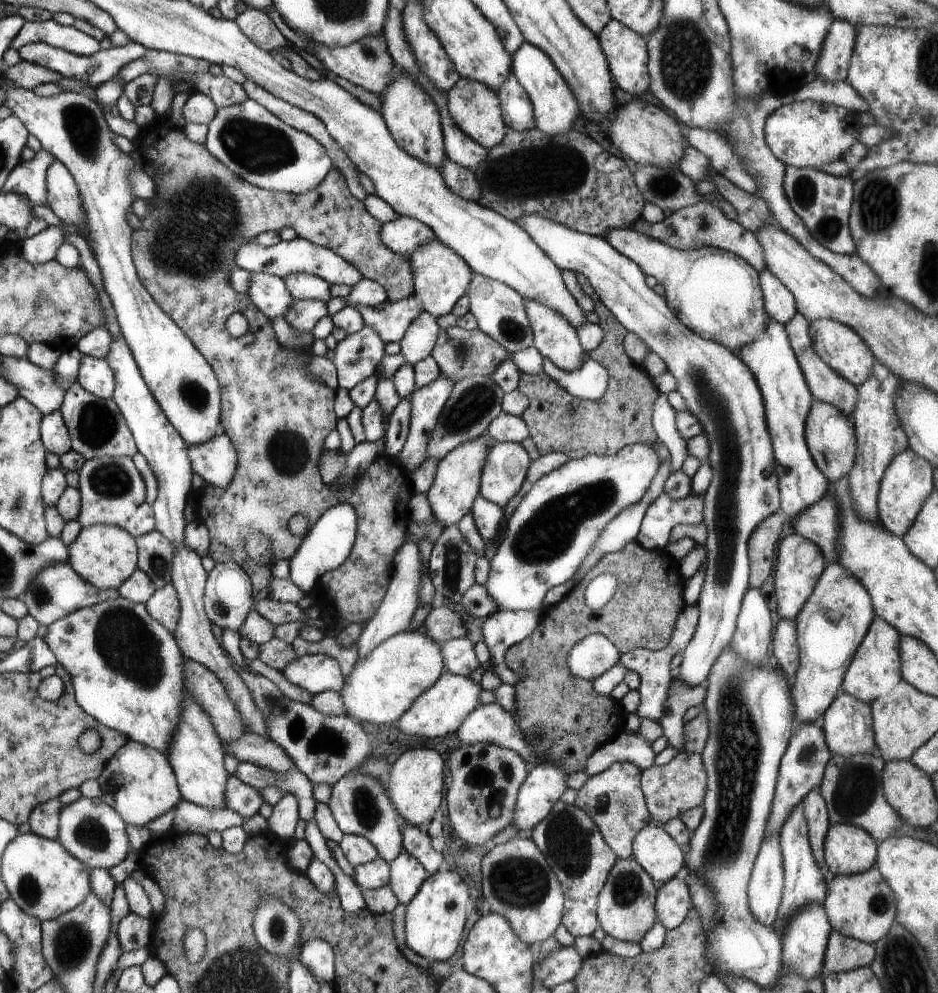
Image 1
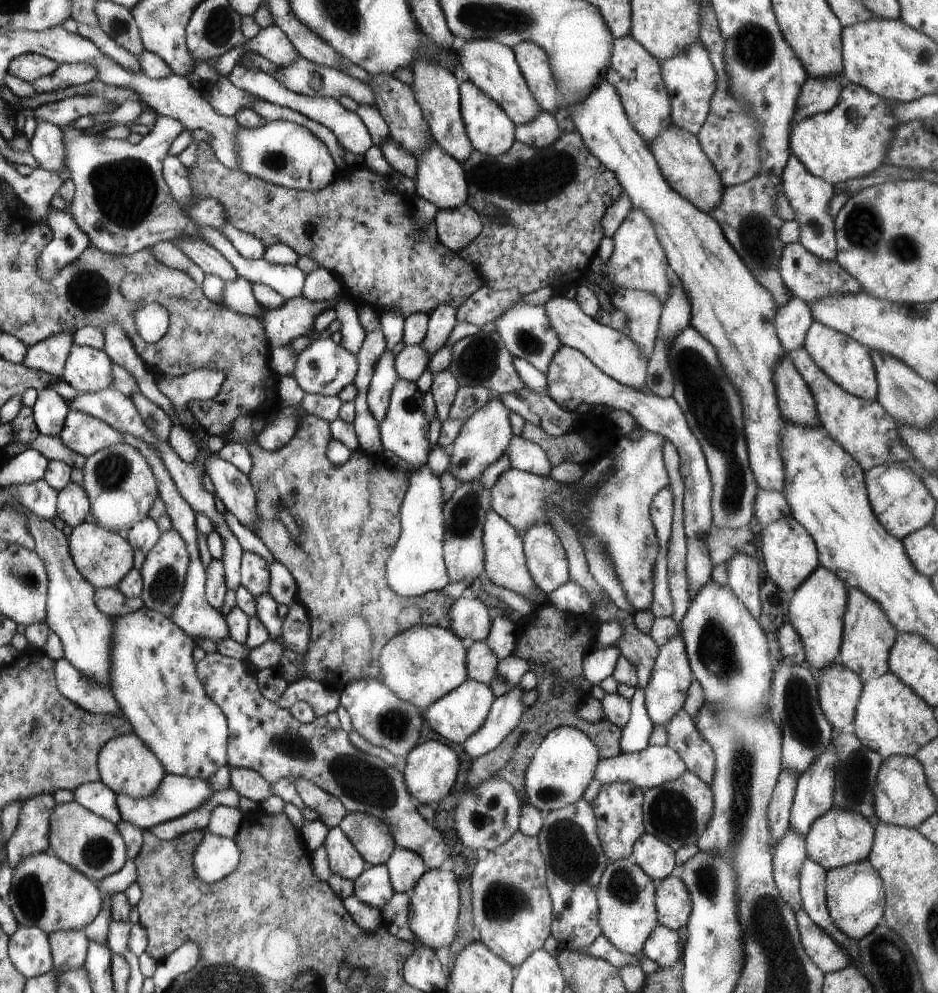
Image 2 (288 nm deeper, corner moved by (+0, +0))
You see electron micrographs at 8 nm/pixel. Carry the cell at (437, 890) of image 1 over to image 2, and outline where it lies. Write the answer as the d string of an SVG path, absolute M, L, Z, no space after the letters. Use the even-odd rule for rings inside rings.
M427 870L423 878L419 878L409 898L411 898L409 928L419 938L419 942L423 942L423 946L431 948L433 952L437 952L439 948L449 948L457 936L457 930L459 930L457 926L461 922L461 914L459 914L461 896L459 896L459 884L457 884L455 872L453 870L451 872Z

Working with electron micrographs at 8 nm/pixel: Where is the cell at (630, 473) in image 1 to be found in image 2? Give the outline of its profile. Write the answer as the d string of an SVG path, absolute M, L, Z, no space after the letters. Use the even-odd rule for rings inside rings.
M549 522L531 526L521 538L529 576L541 592L551 594L569 580L567 552Z

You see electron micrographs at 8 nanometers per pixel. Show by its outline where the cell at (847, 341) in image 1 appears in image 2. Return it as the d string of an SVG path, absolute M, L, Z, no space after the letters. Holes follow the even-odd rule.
M813 322L809 326L803 346L811 354L813 362L843 390L847 390L849 394L859 396L863 400L877 400L877 388L879 388L877 372L875 372L873 358L871 358L871 352L867 346L855 342L853 338L845 336L843 332L837 332L821 322Z

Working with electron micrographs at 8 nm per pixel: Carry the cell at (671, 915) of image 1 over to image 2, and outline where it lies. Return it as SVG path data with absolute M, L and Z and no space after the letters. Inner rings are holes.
M677 872L663 878L655 888L655 910L659 926L679 930L687 924L691 914L691 898Z

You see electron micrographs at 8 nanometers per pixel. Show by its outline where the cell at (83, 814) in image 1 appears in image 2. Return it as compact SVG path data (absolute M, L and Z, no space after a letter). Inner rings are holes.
M79 802L57 804L49 816L49 852L63 862L71 864L75 870L87 878L101 882L107 876L119 872L127 862L127 846L119 826L89 812Z

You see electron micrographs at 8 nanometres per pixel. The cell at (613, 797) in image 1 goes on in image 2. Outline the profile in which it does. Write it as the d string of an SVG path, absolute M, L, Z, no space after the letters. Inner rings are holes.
M613 782L603 784L599 794L591 800L595 818L597 818L597 836L601 842L601 848L609 862L625 860L629 854L633 854L635 840L645 834L643 828L643 790L635 786L633 782Z

